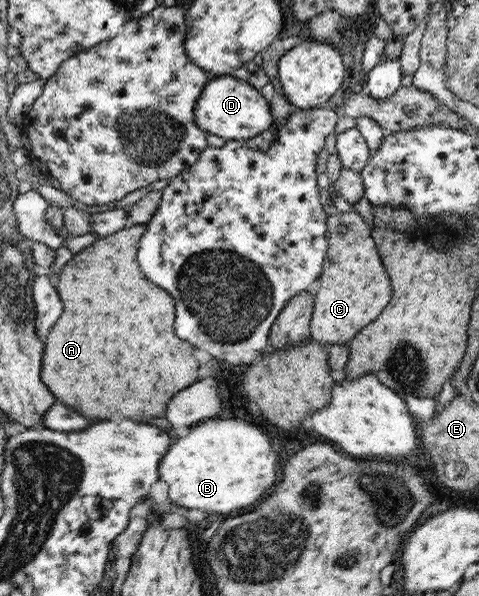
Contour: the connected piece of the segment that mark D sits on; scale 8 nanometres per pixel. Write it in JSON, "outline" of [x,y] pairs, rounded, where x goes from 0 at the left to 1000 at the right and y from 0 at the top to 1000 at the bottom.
{"outline":[[[463,128],[441,134],[436,148],[428,149],[428,161],[420,161],[420,174],[411,176],[411,208],[428,215],[436,225],[453,225],[472,237],[501,237],[507,232],[537,232],[541,221],[557,218],[566,208],[574,211],[564,174],[541,158],[541,151],[516,136]]]}

